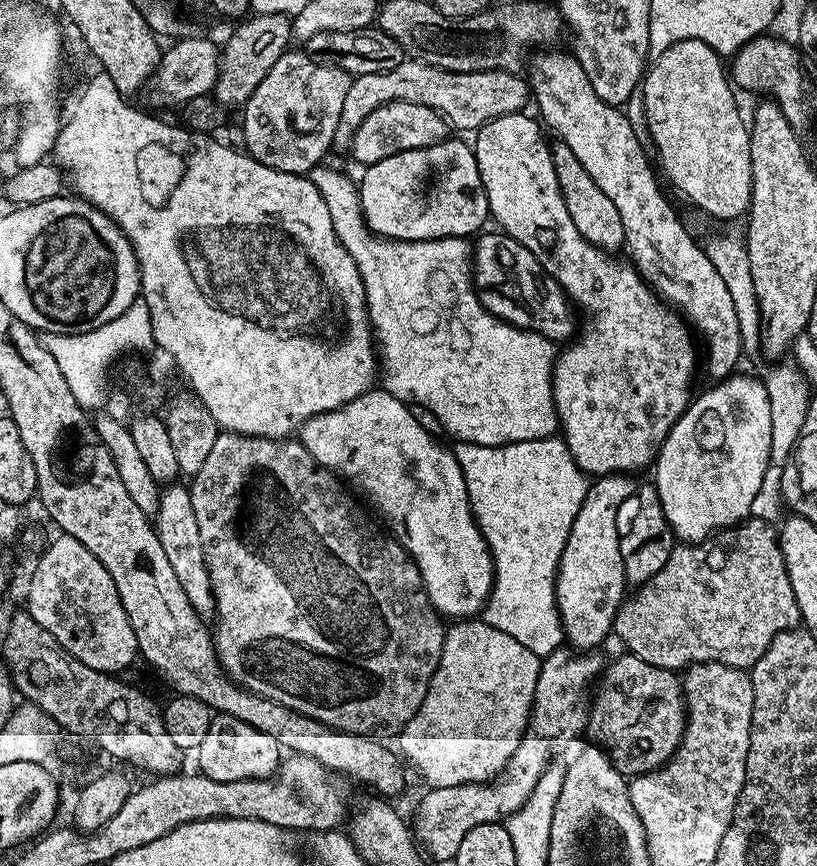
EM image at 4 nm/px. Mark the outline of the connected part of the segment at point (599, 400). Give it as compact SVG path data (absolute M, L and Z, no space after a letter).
M524 112L506 114L486 122L475 133L475 136L474 151L478 162L478 174L482 178L482 186L488 195L488 210L491 219L500 223L497 224L499 231L503 232L505 236L513 236L519 244L526 246L526 250L530 250L530 254L534 254L534 258L538 258L538 262L544 267L544 271L560 283L560 288L564 295L575 305L578 312L578 307L580 307L581 313L579 312L579 315L581 317L583 317L582 315L585 316L585 320L582 320L574 338L567 341L559 349L556 363L552 366L552 397L554 398L556 418L559 431L562 433L562 439L566 442L566 446L570 450L576 465L589 477L599 478L613 474L636 474L639 468L644 468L647 464L649 467L655 461L656 455L660 452L662 442L668 437L672 427L680 421L680 415L686 411L690 401L693 399L692 379L696 376L696 344L692 341L693 333L679 311L673 310L669 305L663 303L660 297L644 283L639 272L636 271L631 263L625 262L623 264L622 261L616 260L620 258L603 252L601 248L596 248L590 242L586 242L586 238L582 238L582 234L578 234L578 226L574 226L574 222L570 219L570 210L566 210L566 202L562 202L558 178L554 174L554 162L552 161L550 144L549 141L544 141L546 132L539 119L533 118L531 120L528 114Z

